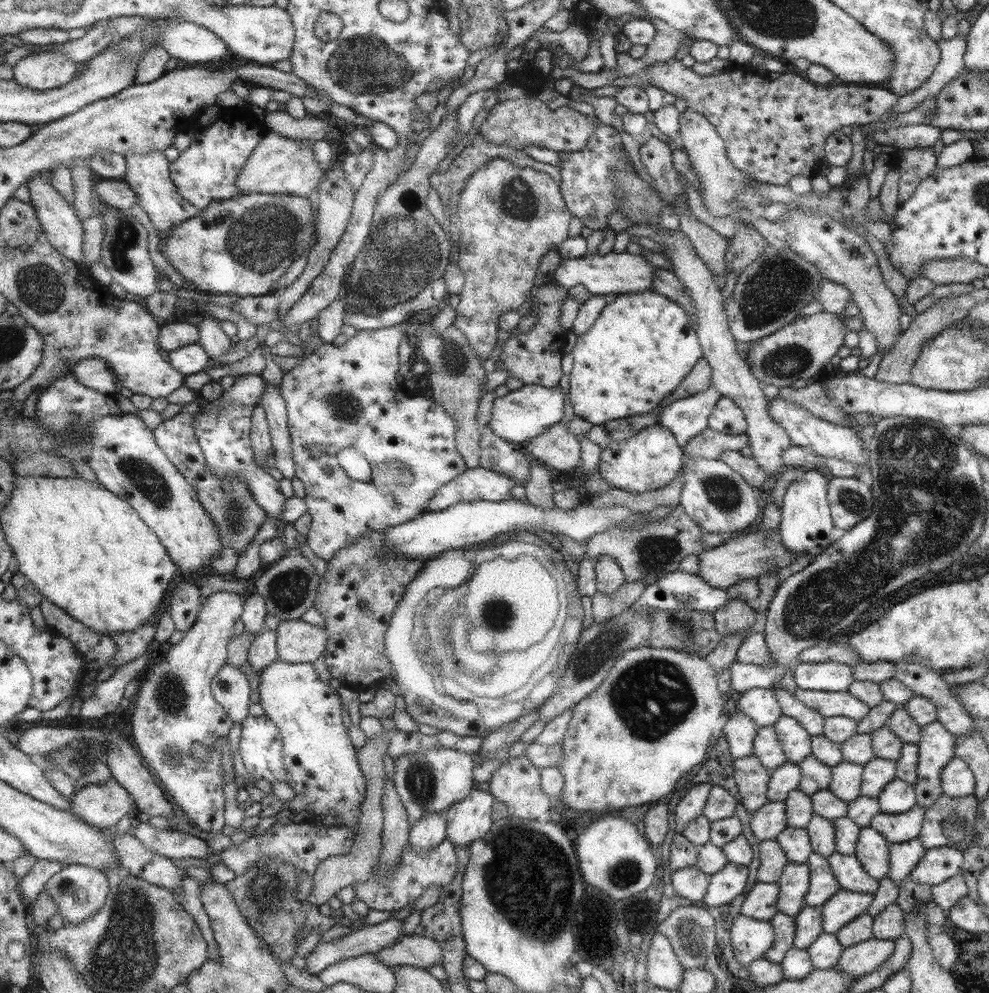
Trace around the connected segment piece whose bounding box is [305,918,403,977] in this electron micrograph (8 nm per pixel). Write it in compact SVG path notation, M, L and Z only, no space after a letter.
M389 919L373 926L364 926L353 930L348 935L337 937L329 942L319 941L317 946L307 955L308 972L319 977L330 966L362 954L375 954L382 948L391 946L403 934L399 927L402 920Z

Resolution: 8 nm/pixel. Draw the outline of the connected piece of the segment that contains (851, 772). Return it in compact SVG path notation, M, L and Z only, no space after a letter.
M842 761L831 767L831 782L827 790L833 792L833 795L845 804L852 802L861 796L859 790L862 772L863 768L857 764Z

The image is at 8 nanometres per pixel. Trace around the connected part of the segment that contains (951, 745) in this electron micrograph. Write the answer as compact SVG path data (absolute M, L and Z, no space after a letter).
M937 721L920 727L917 741L917 780L913 784L916 792L916 806L929 808L941 791L941 770L955 754L955 736Z

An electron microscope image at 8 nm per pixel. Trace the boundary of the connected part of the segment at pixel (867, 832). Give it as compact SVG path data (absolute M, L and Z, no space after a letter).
M860 827L854 855L864 871L873 879L879 880L887 874L887 848L887 842L873 828Z

